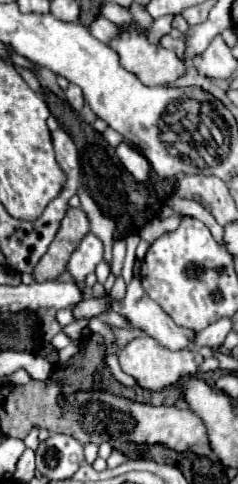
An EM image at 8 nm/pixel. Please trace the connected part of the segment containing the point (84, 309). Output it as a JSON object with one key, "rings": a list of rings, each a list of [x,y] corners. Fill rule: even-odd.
{"rings":[[[86,299],[86,301],[80,301],[76,307],[74,307],[74,319],[90,319],[98,313],[102,313],[106,309],[106,303],[100,299],[100,301],[94,301],[94,299]]]}

